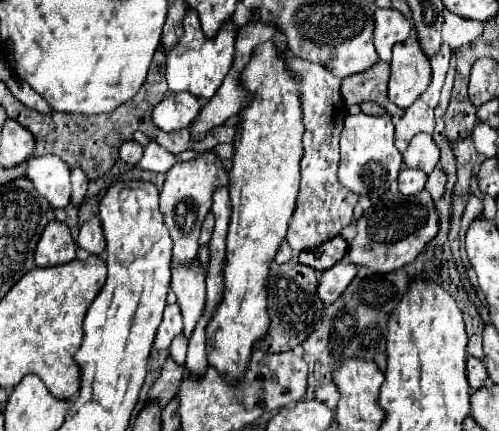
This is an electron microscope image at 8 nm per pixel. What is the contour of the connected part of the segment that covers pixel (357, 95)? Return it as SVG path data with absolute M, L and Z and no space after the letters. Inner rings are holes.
M377 62L367 72L359 72L349 78L343 78L343 82L341 82L343 100L347 104L375 102L375 104L383 106L389 114L401 116L403 110L387 100L387 80L389 80L389 64Z

